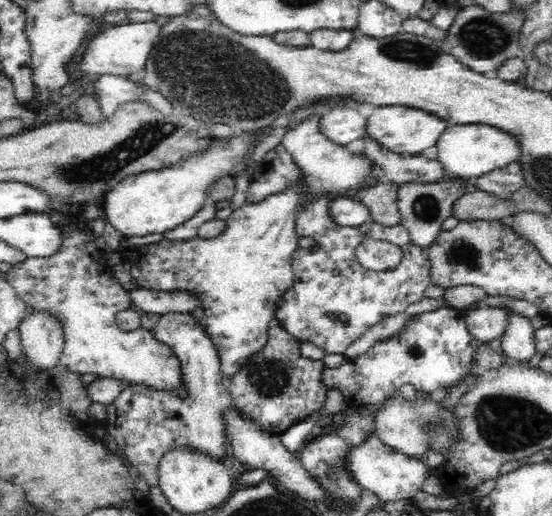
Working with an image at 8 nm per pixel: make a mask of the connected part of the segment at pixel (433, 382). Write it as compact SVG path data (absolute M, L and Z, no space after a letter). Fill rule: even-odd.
M450 306L414 315L414 317L408 318L408 321L404 321L404 325L398 333L389 336L388 339L376 341L366 353L362 353L354 359L346 358L335 369L323 369L321 371L322 388L328 392L338 390L348 407L366 404L380 405L384 398L394 393L395 390L400 391L406 385L429 394L442 387L452 388L469 375L470 367L474 364L474 355L483 345L470 333L466 317L467 309L459 310Z

